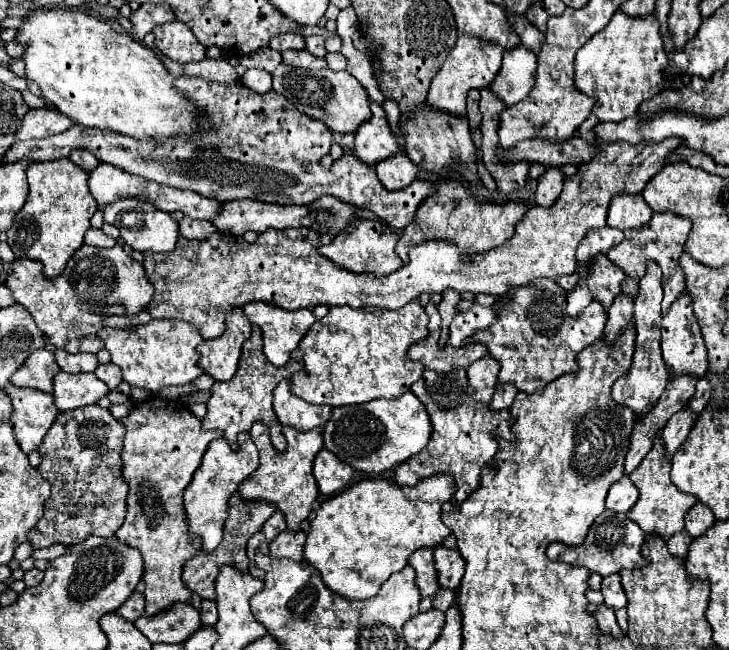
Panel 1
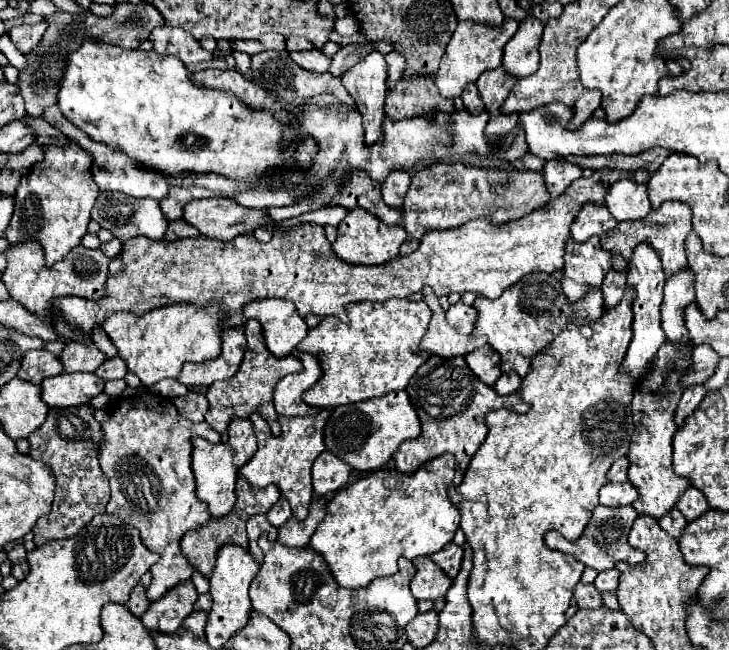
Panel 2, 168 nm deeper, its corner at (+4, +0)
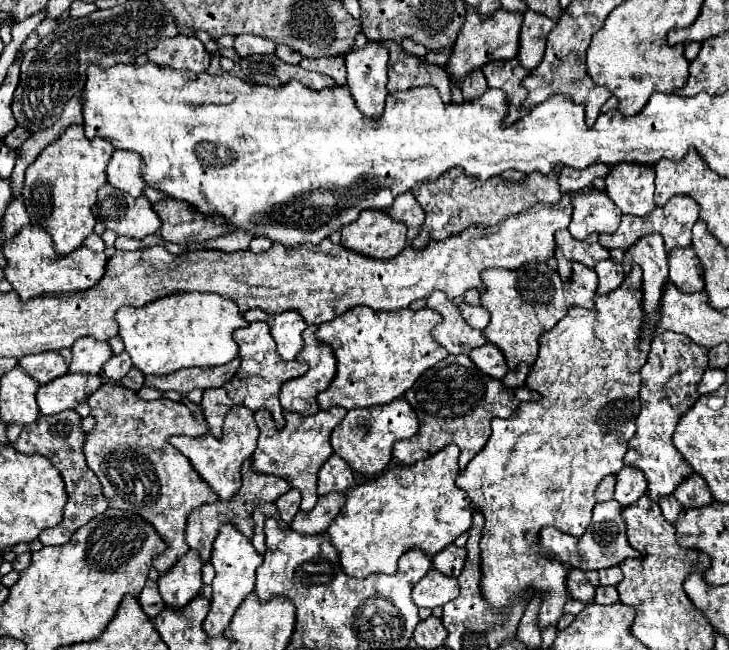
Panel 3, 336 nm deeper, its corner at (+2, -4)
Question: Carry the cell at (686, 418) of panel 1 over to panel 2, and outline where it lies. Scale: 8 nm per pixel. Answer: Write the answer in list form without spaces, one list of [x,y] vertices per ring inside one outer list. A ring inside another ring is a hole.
[[[691,386],[683,392],[681,396],[681,402],[677,406],[677,412],[675,412],[675,424],[677,428],[681,428],[685,424],[685,420],[693,414],[693,410],[699,406],[699,402],[703,400],[703,396],[707,394],[707,390],[703,386]]]

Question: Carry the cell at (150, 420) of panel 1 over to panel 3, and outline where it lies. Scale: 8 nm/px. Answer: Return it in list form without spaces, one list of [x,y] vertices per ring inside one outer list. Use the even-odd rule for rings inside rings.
[[[103,384],[89,396],[87,404],[95,418],[95,426],[87,432],[83,444],[87,466],[97,474],[103,486],[103,496],[111,508],[139,508],[139,514],[149,520],[167,542],[167,550],[153,562],[159,574],[163,574],[189,550],[185,542],[185,522],[189,512],[201,504],[217,500],[217,494],[205,484],[199,472],[195,472],[189,458],[167,444],[167,436],[203,436],[209,426],[207,422],[195,420],[185,404],[167,398],[147,402],[141,400],[137,392],[117,384]]]

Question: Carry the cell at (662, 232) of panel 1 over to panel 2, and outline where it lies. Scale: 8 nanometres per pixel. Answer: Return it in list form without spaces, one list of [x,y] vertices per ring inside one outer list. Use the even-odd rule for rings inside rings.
[[[675,200],[661,204],[657,210],[651,210],[643,220],[635,220],[635,222],[619,222],[611,232],[607,232],[607,236],[601,238],[601,246],[603,250],[611,252],[613,256],[619,254],[625,260],[631,260],[635,246],[639,244],[649,244],[651,248],[655,248],[659,260],[663,262],[663,272],[665,278],[671,278],[673,274],[681,272],[687,268],[687,258],[685,258],[685,238],[691,232],[691,210],[687,208],[687,204],[679,204]]]

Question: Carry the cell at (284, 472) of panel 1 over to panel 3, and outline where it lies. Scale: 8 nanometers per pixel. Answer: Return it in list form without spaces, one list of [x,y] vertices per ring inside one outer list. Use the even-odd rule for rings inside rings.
[[[265,408],[257,410],[255,420],[261,434],[257,440],[257,450],[253,452],[253,470],[285,478],[293,488],[301,492],[303,496],[301,510],[311,510],[317,504],[317,472],[325,464],[325,460],[333,454],[329,436],[333,428],[345,418],[345,414],[347,414],[345,408],[319,410],[317,414],[311,414],[311,416],[287,412],[285,426],[277,430],[271,414]]]

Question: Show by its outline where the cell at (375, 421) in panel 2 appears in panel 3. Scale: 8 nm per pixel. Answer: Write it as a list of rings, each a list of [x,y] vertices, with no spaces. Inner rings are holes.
[[[397,398],[385,406],[373,406],[363,410],[349,410],[343,422],[331,434],[331,446],[337,456],[341,456],[355,472],[361,474],[381,474],[389,460],[395,440],[405,440],[417,434],[419,422],[405,398]]]

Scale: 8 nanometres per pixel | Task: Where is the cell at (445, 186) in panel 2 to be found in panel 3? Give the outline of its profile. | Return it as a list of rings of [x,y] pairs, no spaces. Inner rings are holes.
[[[453,168],[441,176],[441,180],[435,180],[433,184],[423,184],[421,188],[413,188],[415,200],[425,210],[425,224],[421,226],[421,232],[417,240],[413,240],[413,248],[423,248],[431,240],[441,242],[449,236],[455,236],[463,232],[469,226],[495,226],[503,218],[519,214],[527,208],[531,208],[537,202],[555,204],[561,200],[559,192],[559,172],[561,168],[555,168],[549,176],[541,176],[539,172],[533,172],[525,176],[525,182],[507,182],[499,176],[493,176],[493,180],[481,182],[477,176],[467,176],[461,168]]]

